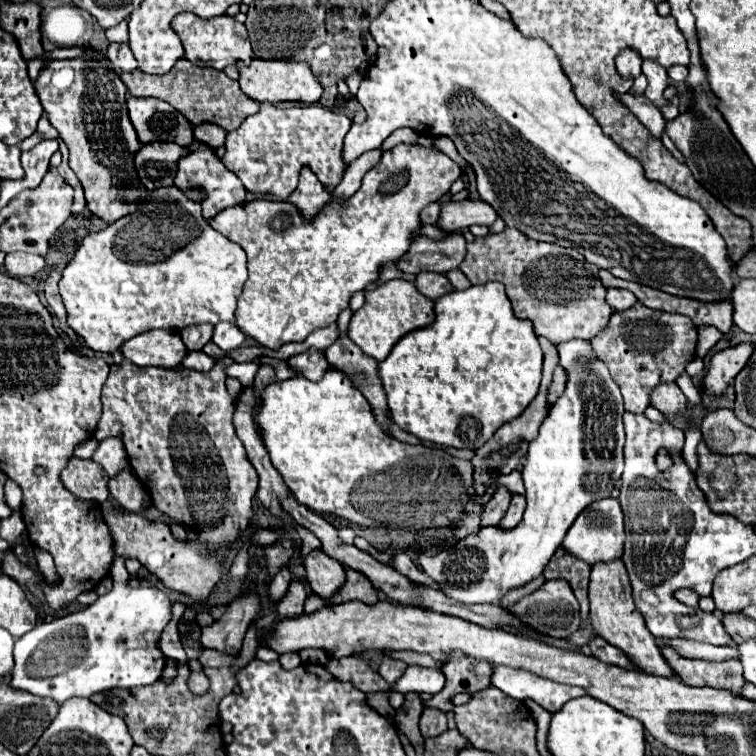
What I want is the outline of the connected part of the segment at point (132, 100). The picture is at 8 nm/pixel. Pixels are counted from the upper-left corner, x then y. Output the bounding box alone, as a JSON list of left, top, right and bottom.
[128,97,194,147]

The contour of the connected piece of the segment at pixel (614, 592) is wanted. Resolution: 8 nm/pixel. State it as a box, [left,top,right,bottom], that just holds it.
[588,559,676,677]

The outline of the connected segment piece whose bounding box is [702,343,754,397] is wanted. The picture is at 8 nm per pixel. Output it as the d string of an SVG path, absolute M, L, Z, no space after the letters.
M742 343L742 345L736 345L736 347L730 347L730 349L724 349L724 351L716 353L710 361L708 373L702 379L704 391L712 397L724 395L730 381L738 375L738 371L750 359L752 351L754 351L752 343Z

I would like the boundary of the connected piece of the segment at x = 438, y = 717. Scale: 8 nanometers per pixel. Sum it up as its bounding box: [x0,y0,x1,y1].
[420,709,448,739]

